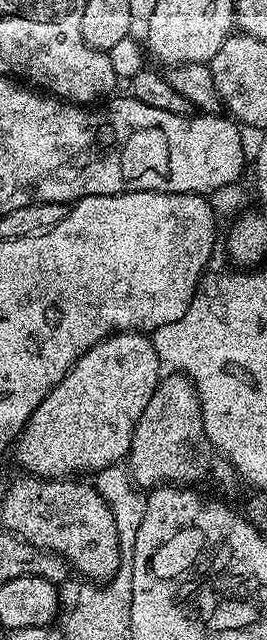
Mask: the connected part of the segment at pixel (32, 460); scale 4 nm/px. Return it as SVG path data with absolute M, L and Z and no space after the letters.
M111 333L96 347L84 351L71 367L70 373L56 383L54 390L32 411L29 423L22 430L17 442L18 461L27 474L35 477L66 479L71 475L99 473L104 467L117 465L129 454L132 435L148 399L156 391L160 370L156 347L145 333Z

